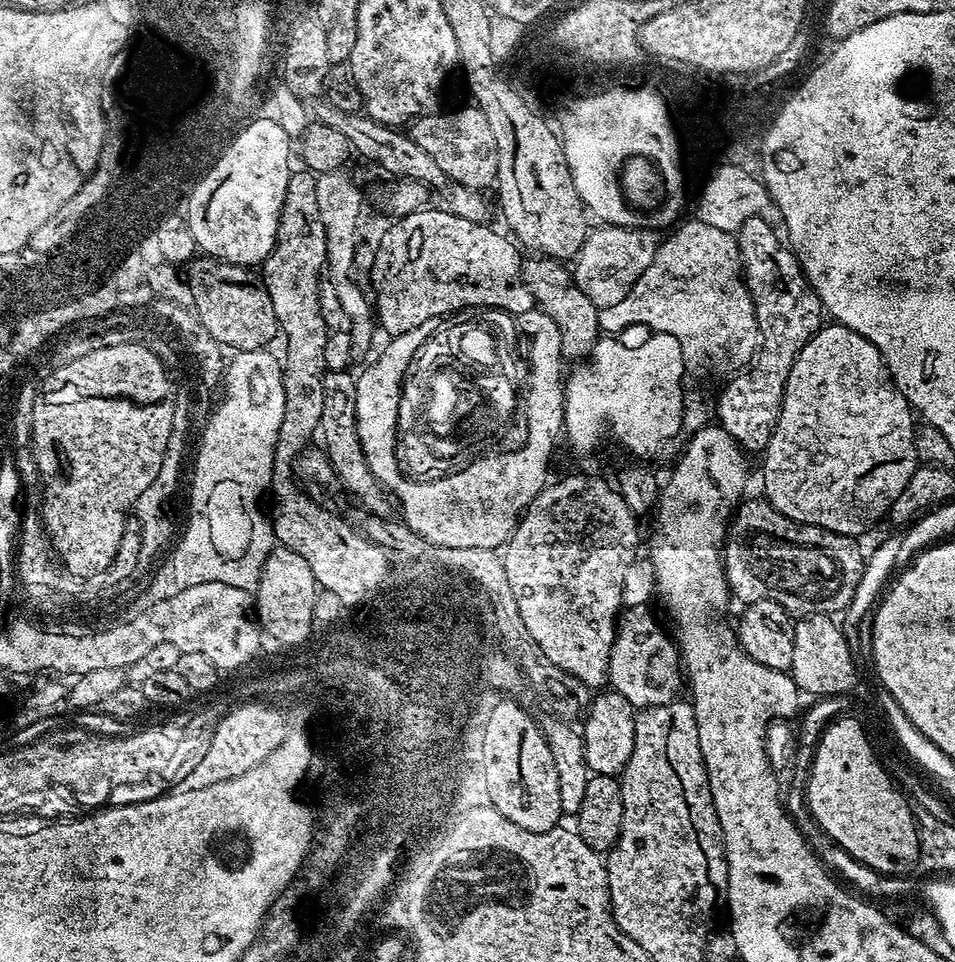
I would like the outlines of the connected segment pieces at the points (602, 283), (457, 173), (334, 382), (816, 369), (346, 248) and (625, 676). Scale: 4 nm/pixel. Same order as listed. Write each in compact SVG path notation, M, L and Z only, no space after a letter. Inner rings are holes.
M605 224L598 227L600 228L595 227L588 232L574 258L572 281L601 310L621 303L641 274L652 265L660 245L660 236L655 229L630 226L620 228Z
M477 106L456 108L453 112L441 110L434 113L436 120L428 120L424 116L424 124L417 124L414 119L410 124L410 137L418 146L422 146L446 178L455 184L483 193L486 188L496 184L498 174L498 145L490 131L486 115Z
M325 371L324 393L322 394L322 418L318 429L319 439L328 461L336 472L337 481L361 504L364 512L387 517L389 493L384 485L378 483L364 457L364 451L356 429L356 376L343 371Z
M835 322L825 323L813 334L810 342L802 346L794 366L790 370L790 378L786 382L784 391L784 401L778 414L778 422L772 431L772 437L768 447L762 453L764 459L764 492L763 495L767 501L772 504L774 510L780 511L786 518L794 519L798 523L813 524L816 527L825 528L828 531L834 531L838 535L859 537L859 532L867 524L875 522L879 516L882 518L889 515L889 508L898 494L905 489L907 482L918 467L916 451L914 450L914 438L916 437L916 428L912 424L914 409L908 403L907 398L898 390L898 386L892 381L892 376L888 373L888 367L884 364L882 354L865 336L850 330L845 324Z
M339 168L316 176L315 198L318 203L318 214L322 219L322 228L326 231L327 262L324 271L326 280L327 283L329 280L338 304L350 322L348 331L352 350L359 356L369 348L374 330L376 331L376 320L371 303L367 295L353 282L351 272L355 250L364 240L362 238L364 232L359 228L364 196L346 170Z
M646 604L621 611L617 617L615 642L608 659L611 689L622 694L637 710L668 704L675 699L681 684L684 684L682 656L678 646L650 611L651 607Z

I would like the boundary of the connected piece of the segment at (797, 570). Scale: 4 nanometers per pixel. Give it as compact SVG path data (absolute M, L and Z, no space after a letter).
M731 517L726 532L732 535L732 540L724 537L722 555L724 557L724 579L728 582L728 591L733 597L741 600L741 605L747 606L754 602L769 600L778 602L793 617L827 616L851 609L853 603L848 596L840 600L840 592L848 592L848 572L844 572L844 564L836 560L836 544L828 548L828 544L804 544L804 540L788 540L788 536L776 536L776 532L764 532L764 528L752 528L752 524L744 524L740 528L740 520Z

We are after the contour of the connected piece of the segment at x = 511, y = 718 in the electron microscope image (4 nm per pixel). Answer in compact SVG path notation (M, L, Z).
M515 699L496 708L492 715L491 724L488 724L486 747L486 775L487 784L491 789L494 806L510 822L522 826L526 830L545 832L557 827L561 823L562 813L558 802L558 770L554 770L554 758L550 758L550 746L546 746L546 738L541 725L536 724L523 712Z

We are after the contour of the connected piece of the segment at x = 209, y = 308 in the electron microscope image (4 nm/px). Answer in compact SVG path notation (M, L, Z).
M198 256L186 266L186 283L195 308L195 319L202 323L212 338L225 349L239 352L261 351L279 335L277 315L263 279L251 269L217 260L216 257Z

